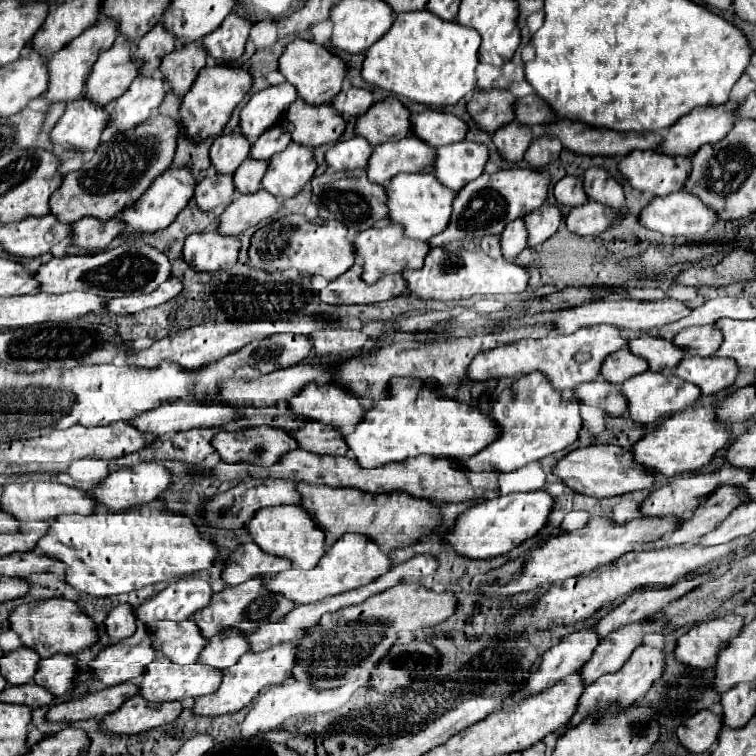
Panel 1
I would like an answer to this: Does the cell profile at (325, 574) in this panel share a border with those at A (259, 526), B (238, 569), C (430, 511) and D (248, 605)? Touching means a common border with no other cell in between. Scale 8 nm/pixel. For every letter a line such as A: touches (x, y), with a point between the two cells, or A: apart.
A: touches (312, 566)
B: touches (278, 572)
C: touches (364, 537)
D: touches (275, 593)

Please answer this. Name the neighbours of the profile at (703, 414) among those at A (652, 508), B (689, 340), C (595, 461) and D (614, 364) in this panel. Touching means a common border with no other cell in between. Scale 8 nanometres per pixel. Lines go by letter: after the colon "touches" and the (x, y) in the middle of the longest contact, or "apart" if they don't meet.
A: touches (684, 474)
B: apart
C: touches (639, 465)
D: apart

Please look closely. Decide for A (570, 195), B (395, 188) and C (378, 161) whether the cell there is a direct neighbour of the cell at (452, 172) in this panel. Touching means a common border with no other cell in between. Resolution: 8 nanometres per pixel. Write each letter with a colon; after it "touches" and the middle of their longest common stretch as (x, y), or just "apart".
A: apart
B: touches (444, 183)
C: touches (435, 160)

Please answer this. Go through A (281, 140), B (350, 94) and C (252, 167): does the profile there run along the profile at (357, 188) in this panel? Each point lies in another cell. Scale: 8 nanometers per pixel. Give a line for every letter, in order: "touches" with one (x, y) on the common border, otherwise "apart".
A: apart
B: apart
C: apart

